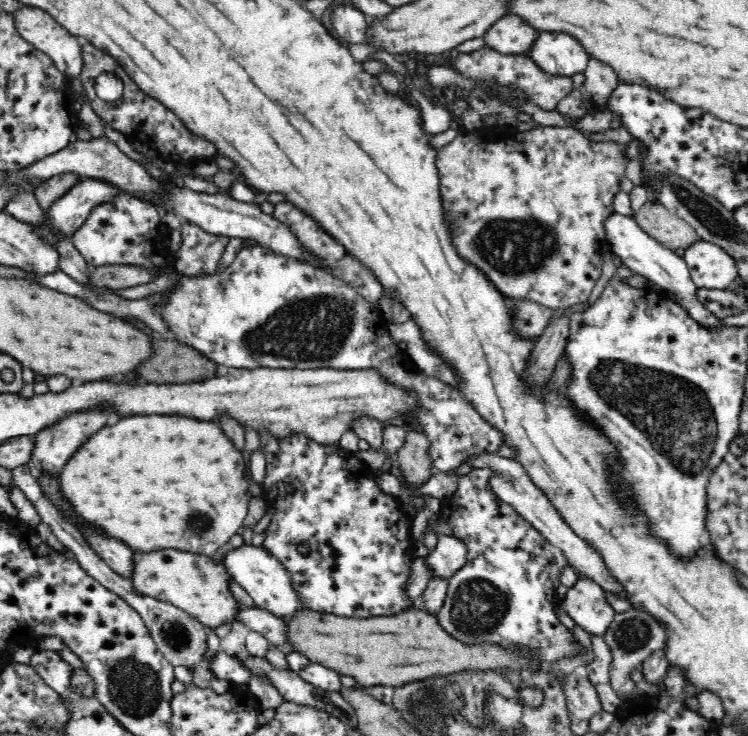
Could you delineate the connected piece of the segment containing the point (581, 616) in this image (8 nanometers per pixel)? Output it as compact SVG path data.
M586 576L578 577L576 583L568 587L568 591L560 603L560 606L562 612L569 615L575 624L580 624L580 626L583 626L588 632L600 635L605 634L614 616L617 614L610 605L610 602L608 602L608 596L606 596L606 591L604 591L602 586L594 579Z

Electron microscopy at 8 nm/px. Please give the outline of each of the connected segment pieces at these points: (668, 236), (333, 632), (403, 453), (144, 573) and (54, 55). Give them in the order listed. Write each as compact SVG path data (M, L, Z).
M649 199L634 217L652 238L674 252L680 248L689 249L690 245L702 240L694 228L660 202Z
M302 606L291 614L282 614L282 641L308 662L316 663L338 673L350 676L362 687L398 687L422 680L434 674L448 674L466 668L504 668L504 666L530 666L538 660L510 656L494 645L466 648L450 637L433 614L420 609L392 618L354 619L324 614Z
M407 429L402 448L397 450L398 466L401 474L410 485L426 483L433 472L433 458L430 454L431 442L426 433Z
M161 547L158 550L133 550L130 554L130 578L139 592L171 602L192 614L207 628L216 628L225 620L234 621L237 601L227 586L230 578L222 562L214 563L209 556Z
M25 6L22 10L13 13L15 16L15 27L19 33L38 50L45 52L57 66L57 69L65 73L70 78L78 77L83 60L81 55L81 37L72 34L65 26L62 26L52 14L38 7Z

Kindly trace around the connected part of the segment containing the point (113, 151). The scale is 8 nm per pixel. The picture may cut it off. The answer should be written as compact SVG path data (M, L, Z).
M106 137L88 140L88 142L70 143L60 152L46 157L44 161L40 161L36 165L22 169L21 172L23 175L18 175L14 180L10 179L9 182L28 180L32 176L39 176L42 180L46 180L56 174L77 172L79 176L89 175L92 178L112 179L118 186L125 186L125 190L142 191L155 187L159 180L152 178L143 165L129 158L114 142L108 141Z

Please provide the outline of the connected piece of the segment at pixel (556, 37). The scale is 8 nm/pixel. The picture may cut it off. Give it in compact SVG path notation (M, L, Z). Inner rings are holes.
M542 32L528 56L550 74L573 77L585 72L592 58L578 38L566 32Z

